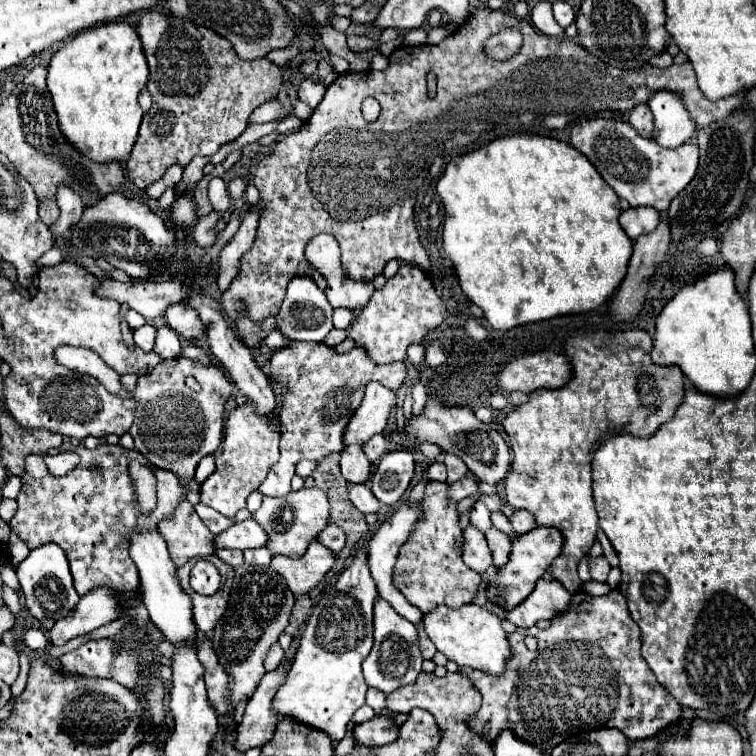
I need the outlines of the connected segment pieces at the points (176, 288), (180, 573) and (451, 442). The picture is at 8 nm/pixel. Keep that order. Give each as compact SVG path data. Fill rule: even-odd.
M97 279L97 293L101 297L127 303L131 309L141 313L147 321L161 317L171 303L187 303L187 289L179 281L157 281L157 283L119 283Z
M209 555L207 561L211 561L211 563L219 569L219 573L221 573L221 587L219 587L219 591L217 591L215 595L211 595L211 597L199 595L199 593L195 593L195 591L187 585L187 581L189 581L189 571L191 571L191 567L193 567L199 559L201 559L201 557L193 557L193 559L189 559L183 567L179 567L179 569L177 569L177 577L179 577L181 587L187 591L187 595L189 595L191 601L193 601L193 623L195 623L195 627L197 627L201 633L209 633L209 631L213 631L213 627L217 625L217 621L219 621L221 615L223 615L223 609L227 607L229 589L231 589L231 581L233 581L233 575L235 575L235 573L233 573L233 567L227 565L227 563L223 563L217 555Z
M431 397L425 405L425 411L417 417L417 419L407 419L405 427L393 427L389 433L391 441L397 447L403 449L417 449L421 443L435 443L441 447L443 453L451 453L457 455L465 461L465 465L475 473L479 483L491 483L497 485L499 481L505 479L507 471L509 471L509 447L505 443L505 439L501 437L501 433L497 429L493 429L491 425L479 421L475 417L475 413L467 407L447 407L441 401L437 401L435 397ZM403 439L407 439L409 443L403 443Z

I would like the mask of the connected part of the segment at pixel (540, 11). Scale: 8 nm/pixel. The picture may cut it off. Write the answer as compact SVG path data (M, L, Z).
M539 1L531 9L531 23L535 29L539 29L545 35L551 35L551 37L563 37L565 35L565 31L561 29L561 25L553 17L549 1Z

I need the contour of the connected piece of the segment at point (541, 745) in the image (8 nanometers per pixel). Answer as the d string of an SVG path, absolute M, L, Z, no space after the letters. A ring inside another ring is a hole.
M617 589L605 597L593 597L585 591L579 591L573 595L569 611L555 617L549 629L543 631L537 627L519 627L513 633L507 633L507 639L511 657L509 667L505 667L505 675L493 677L469 667L459 669L459 673L465 675L483 695L483 705L477 715L469 719L469 729L477 731L477 735L485 735L491 743L503 729L509 729L547 755L557 743L563 743L565 739L585 731L615 727L623 731L627 739L637 741L655 737L663 729L677 725L683 719L679 703L665 689L661 689L655 675L645 665L645 659L641 657L640 629L627 611L625 597ZM527 637L535 639L535 649L527 647Z

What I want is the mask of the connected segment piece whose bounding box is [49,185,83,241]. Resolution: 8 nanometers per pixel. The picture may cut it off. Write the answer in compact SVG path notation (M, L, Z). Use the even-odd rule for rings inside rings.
M61 185L57 189L57 205L61 209L61 217L55 225L51 225L51 233L53 235L63 235L67 241L69 241L69 229L81 219L81 213L83 213L83 201L81 197L71 189L71 187L65 187Z

